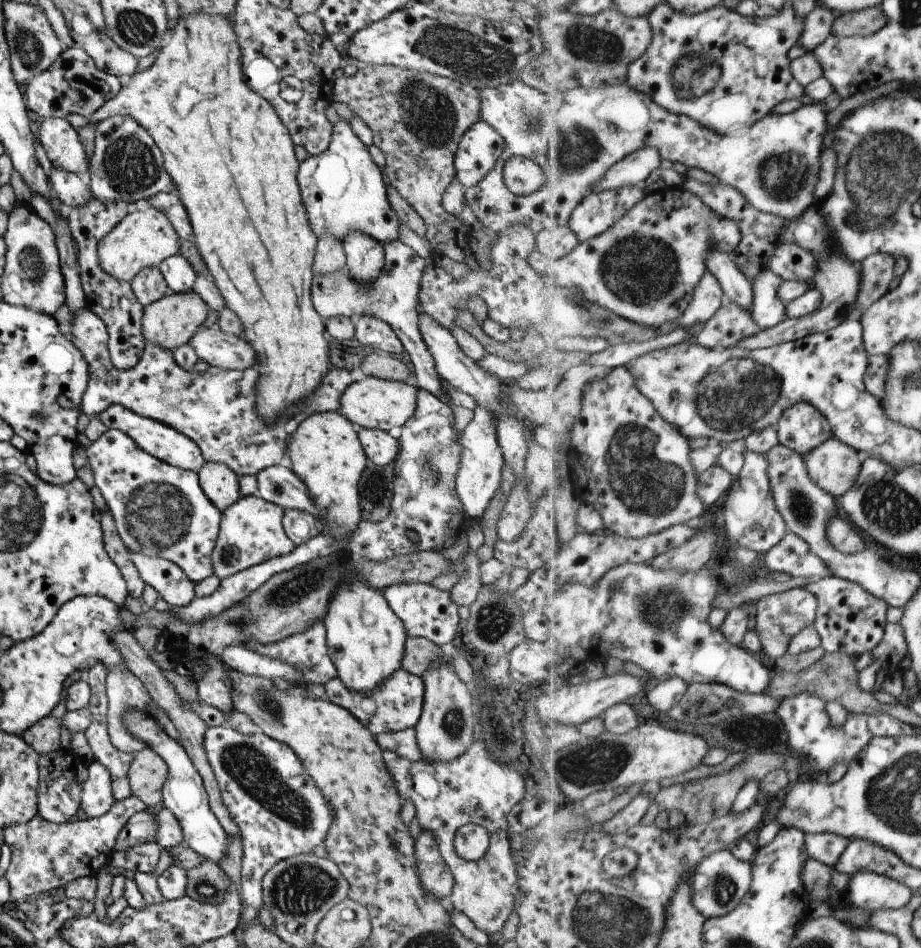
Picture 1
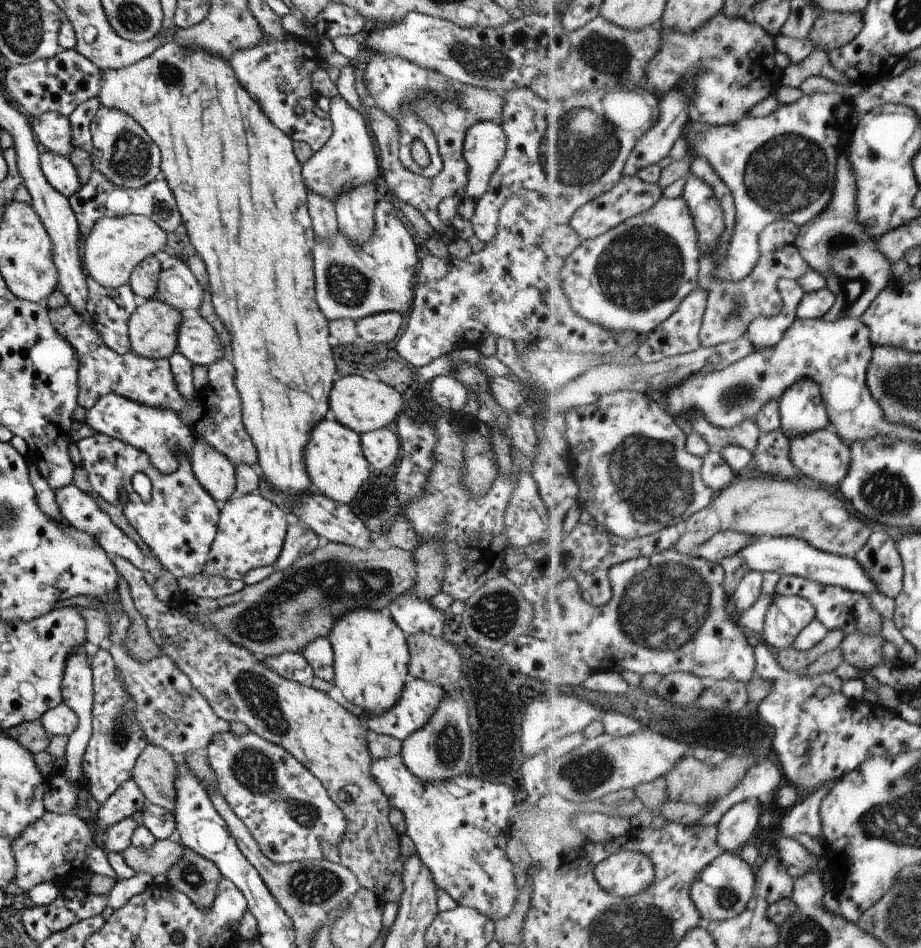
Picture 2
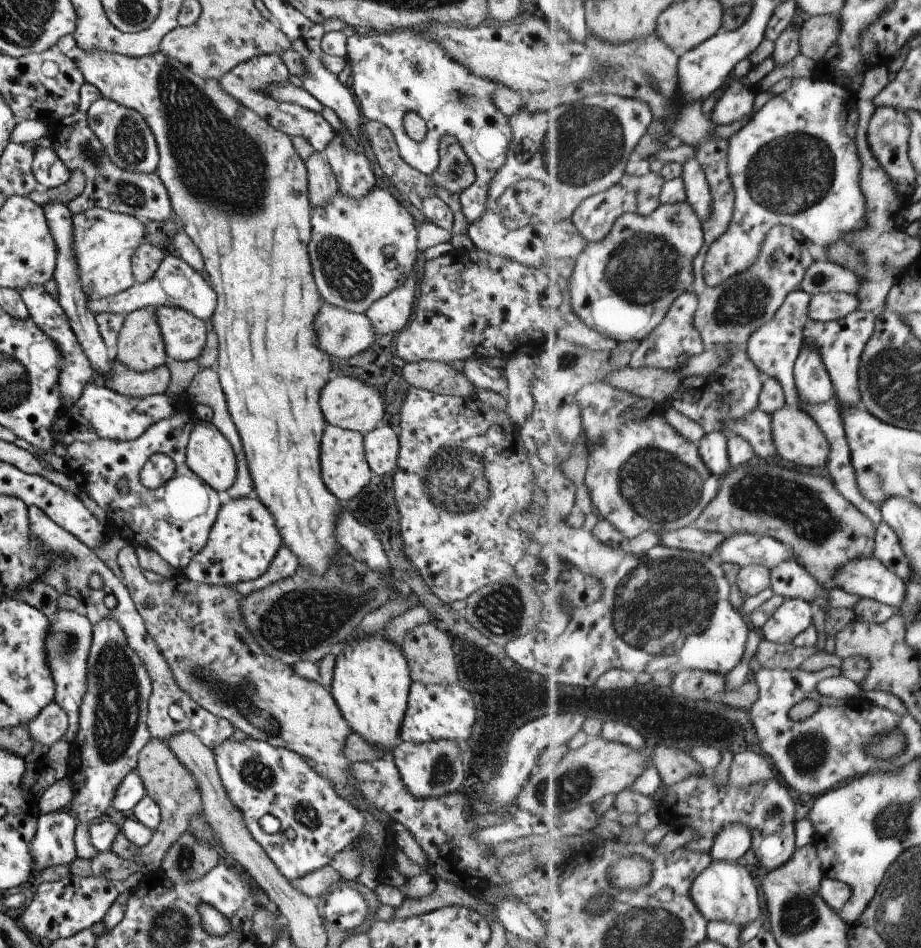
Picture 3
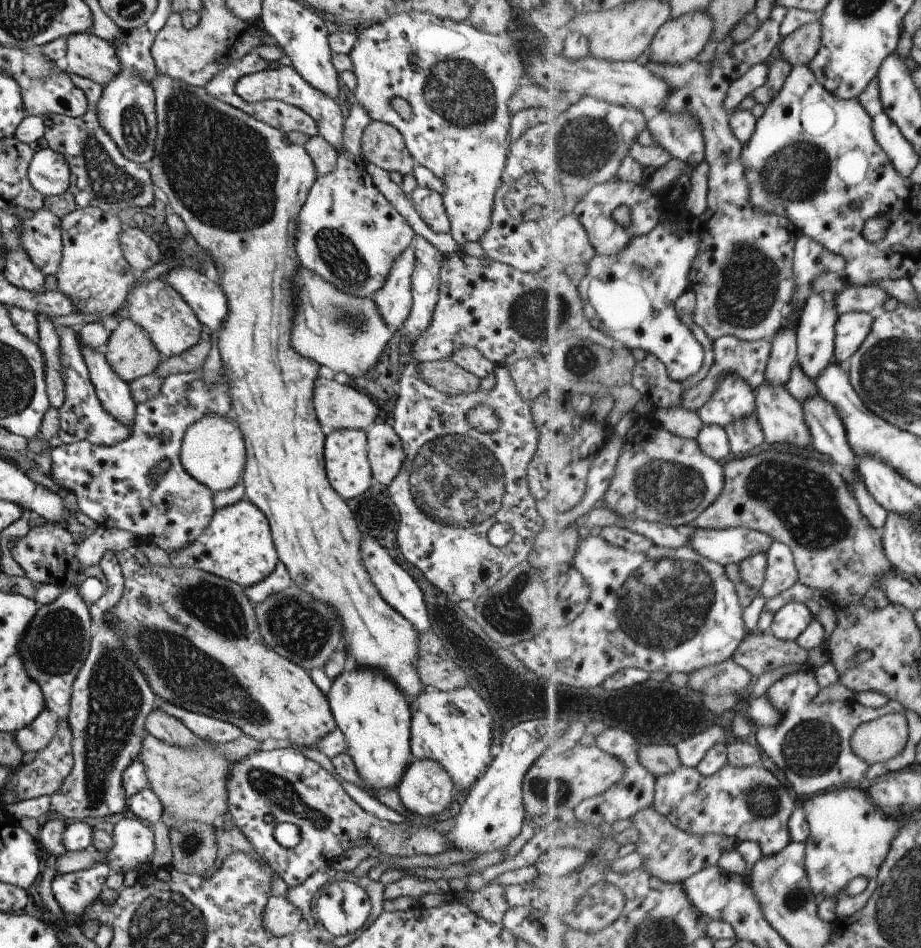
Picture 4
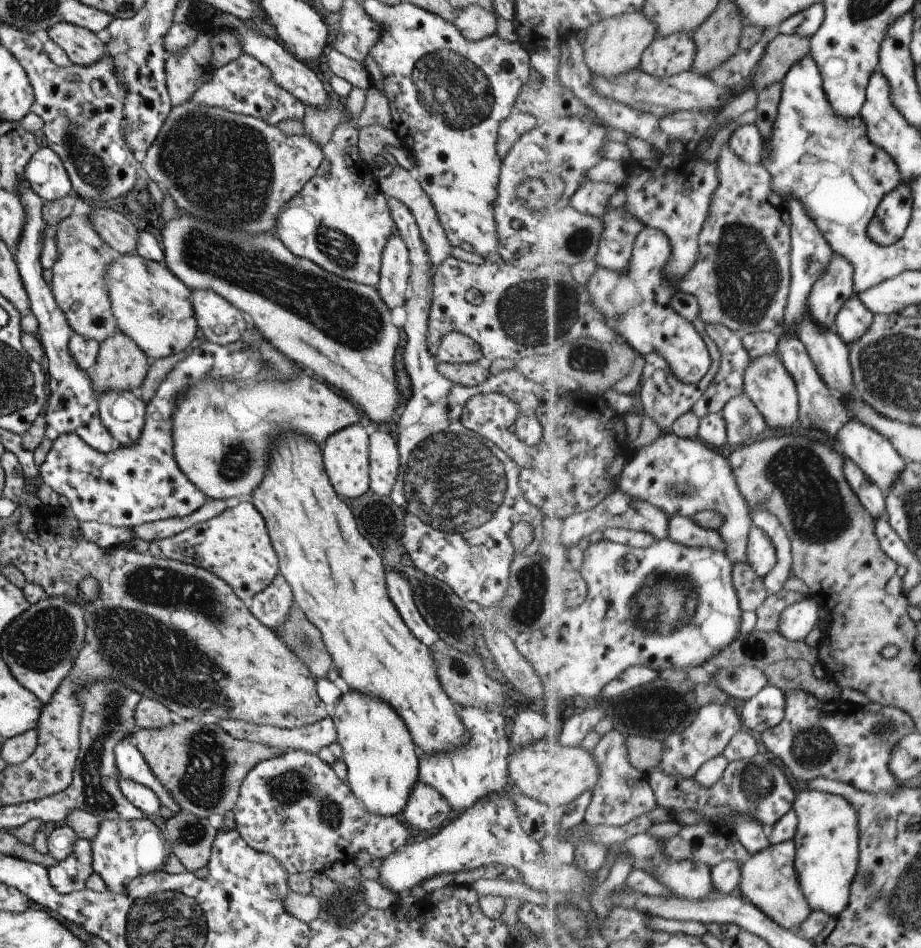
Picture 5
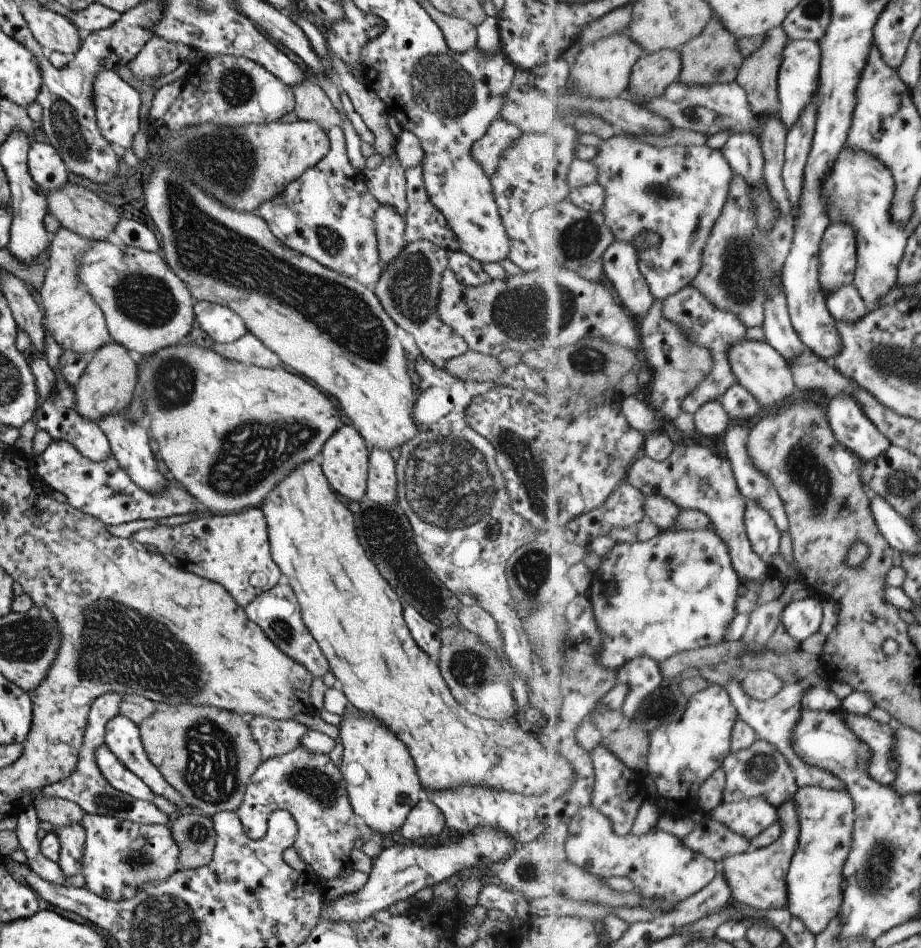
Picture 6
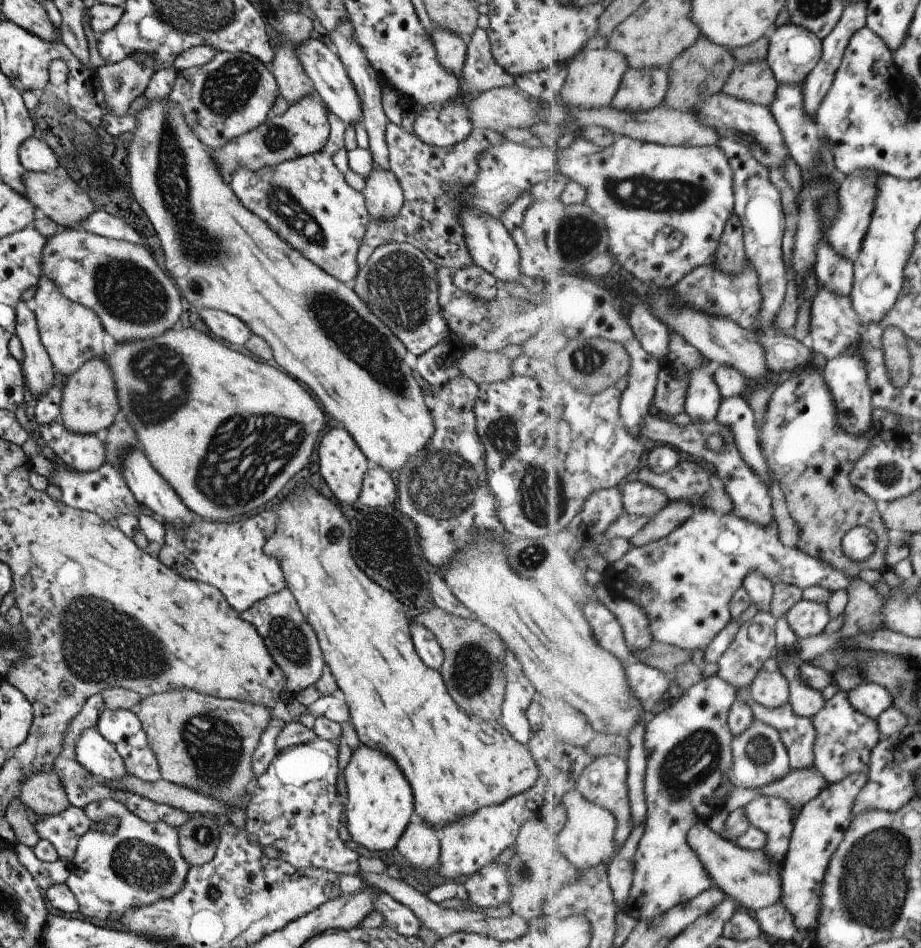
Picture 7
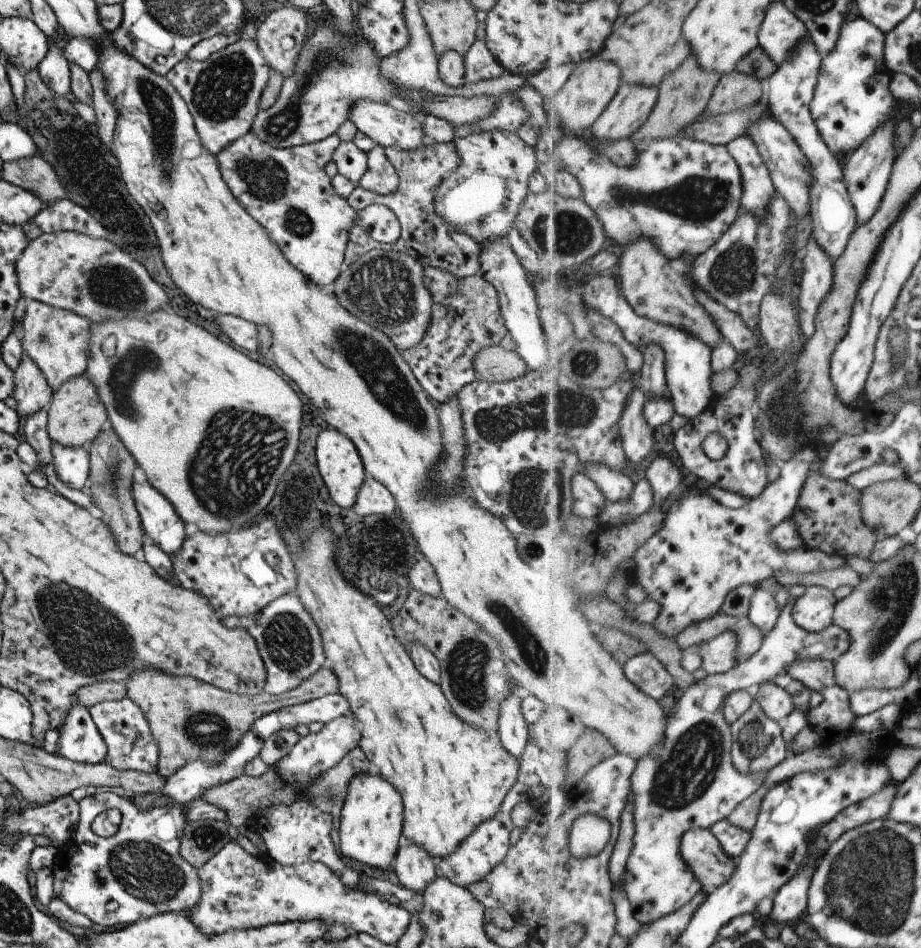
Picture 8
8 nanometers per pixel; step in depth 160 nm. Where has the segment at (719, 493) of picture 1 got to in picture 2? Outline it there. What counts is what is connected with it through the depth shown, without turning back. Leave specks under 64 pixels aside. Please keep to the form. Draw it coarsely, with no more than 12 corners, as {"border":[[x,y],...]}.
{"border":[[720,447],[704,457],[702,477],[717,494],[738,478]]}

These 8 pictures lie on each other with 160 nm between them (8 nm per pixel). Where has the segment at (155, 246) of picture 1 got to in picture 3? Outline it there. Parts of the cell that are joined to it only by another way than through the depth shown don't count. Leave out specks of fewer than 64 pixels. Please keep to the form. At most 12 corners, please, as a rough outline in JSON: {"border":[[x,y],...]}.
{"border":[[93,207],[72,215],[89,300],[134,283],[143,221]]}

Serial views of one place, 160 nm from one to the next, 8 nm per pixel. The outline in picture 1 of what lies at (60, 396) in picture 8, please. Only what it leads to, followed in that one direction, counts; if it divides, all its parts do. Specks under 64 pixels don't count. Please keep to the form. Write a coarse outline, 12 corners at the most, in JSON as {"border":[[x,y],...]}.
{"border":[[193,290],[143,307],[142,335],[174,351],[202,327]]}

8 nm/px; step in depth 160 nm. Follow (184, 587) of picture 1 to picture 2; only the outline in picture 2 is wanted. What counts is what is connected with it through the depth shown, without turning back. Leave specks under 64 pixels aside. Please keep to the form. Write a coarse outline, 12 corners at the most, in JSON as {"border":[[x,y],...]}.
{"border":[[72,484],[54,490],[62,520],[155,578],[162,564]]}

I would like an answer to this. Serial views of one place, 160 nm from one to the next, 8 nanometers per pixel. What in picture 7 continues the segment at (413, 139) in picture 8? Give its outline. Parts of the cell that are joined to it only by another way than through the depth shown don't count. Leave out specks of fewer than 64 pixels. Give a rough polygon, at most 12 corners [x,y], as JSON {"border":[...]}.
{"border":[[309,37],[294,48],[317,98],[345,125],[362,120],[336,54]]}

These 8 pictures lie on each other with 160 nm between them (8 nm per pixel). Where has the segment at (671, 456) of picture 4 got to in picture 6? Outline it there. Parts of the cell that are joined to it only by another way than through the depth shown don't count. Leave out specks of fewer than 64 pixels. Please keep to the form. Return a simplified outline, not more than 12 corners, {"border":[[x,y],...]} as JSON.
{"border":[[703,442],[647,455],[627,482],[699,510],[729,544],[742,580],[771,573],[746,530],[730,460]]}

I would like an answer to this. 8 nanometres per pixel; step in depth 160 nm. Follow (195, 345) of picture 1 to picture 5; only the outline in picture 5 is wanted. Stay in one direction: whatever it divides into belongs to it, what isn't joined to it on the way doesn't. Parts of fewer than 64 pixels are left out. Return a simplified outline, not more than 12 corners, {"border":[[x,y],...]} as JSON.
{"border":[[120,255],[104,281],[119,332],[151,358],[199,335],[190,290]]}

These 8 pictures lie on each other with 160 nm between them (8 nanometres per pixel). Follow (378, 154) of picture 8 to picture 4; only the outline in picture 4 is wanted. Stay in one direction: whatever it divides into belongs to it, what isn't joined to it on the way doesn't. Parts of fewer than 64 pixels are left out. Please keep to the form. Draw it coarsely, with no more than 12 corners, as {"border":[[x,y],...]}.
{"border":[[411,249],[370,294],[382,321],[401,329],[412,305]]}

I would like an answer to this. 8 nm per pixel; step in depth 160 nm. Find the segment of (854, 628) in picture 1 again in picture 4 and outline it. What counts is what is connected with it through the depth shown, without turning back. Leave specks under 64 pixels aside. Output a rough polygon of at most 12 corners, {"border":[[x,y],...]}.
{"border":[[775,541],[760,592],[769,600],[795,586],[793,551]]}

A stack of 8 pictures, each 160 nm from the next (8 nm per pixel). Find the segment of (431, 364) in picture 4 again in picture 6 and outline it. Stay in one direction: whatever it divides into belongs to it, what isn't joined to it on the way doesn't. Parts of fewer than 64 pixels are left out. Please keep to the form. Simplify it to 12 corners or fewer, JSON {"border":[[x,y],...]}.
{"border":[[468,349],[443,362],[459,380],[497,380],[504,368],[495,357]]}

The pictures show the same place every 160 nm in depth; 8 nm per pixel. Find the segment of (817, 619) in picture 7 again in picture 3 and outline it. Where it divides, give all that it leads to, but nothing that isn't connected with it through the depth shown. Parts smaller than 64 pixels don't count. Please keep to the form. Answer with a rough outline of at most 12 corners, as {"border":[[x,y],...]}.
{"border":[[785,599],[764,638],[793,643],[813,624],[816,607]]}

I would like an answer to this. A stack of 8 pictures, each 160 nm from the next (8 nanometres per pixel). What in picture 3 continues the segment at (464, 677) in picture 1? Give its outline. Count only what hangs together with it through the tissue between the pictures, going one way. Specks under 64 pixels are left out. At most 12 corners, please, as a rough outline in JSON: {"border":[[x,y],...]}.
{"border":[[423,623],[399,645],[410,680],[457,683],[443,632]]}

